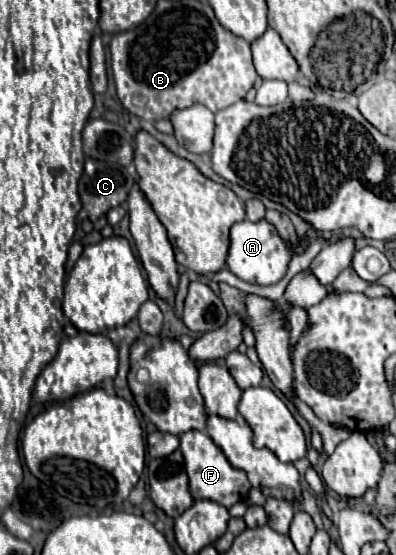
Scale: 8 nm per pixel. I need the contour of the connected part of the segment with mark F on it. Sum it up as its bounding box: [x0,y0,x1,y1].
[180,431,250,507]

